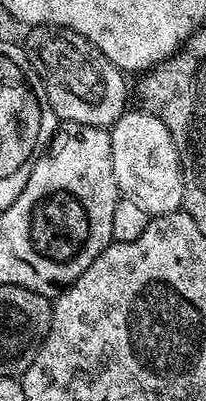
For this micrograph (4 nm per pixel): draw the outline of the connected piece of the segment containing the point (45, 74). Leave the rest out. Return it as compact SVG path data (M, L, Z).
M35 27L30 30L27 37L27 49L25 45L25 57L31 64L37 80L43 84L43 93L51 104L51 109L59 113L59 121L72 125L92 125L98 129L110 127L115 124L122 113L128 108L127 85L122 70L116 68L110 61L103 60L103 56L97 49L94 49L89 42L72 33L70 29L57 29L54 27Z

